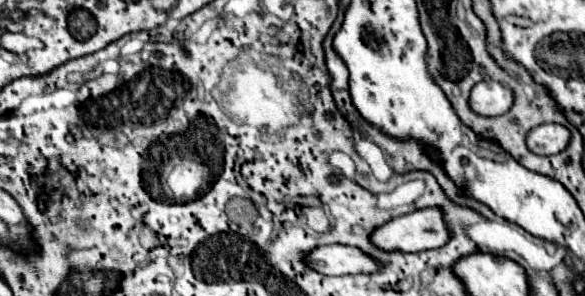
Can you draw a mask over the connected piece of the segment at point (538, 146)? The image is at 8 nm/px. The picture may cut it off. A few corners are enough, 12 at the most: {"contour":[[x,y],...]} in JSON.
{"contour":[[555,123],[527,133],[529,151],[555,155],[567,147],[569,131]]}

